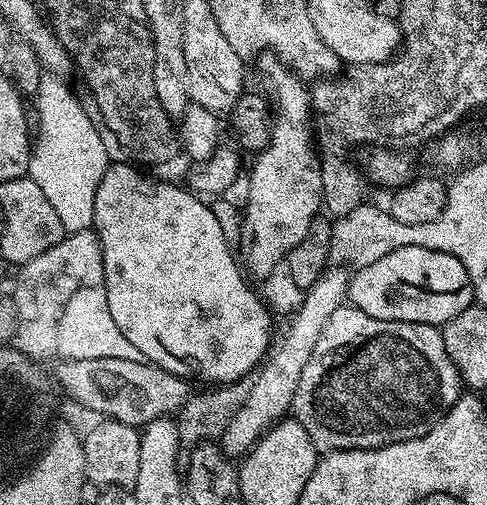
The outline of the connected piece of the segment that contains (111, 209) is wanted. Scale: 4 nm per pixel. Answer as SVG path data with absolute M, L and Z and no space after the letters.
M130 162L110 164L101 185L97 185L97 197L93 201L93 213L95 214L93 228L99 235L104 259L102 290L107 292L109 313L113 317L113 321L117 321L117 329L121 329L121 333L125 333L125 337L129 337L129 342L142 353L146 362L156 363L158 367L174 375L184 377L200 375L201 378L208 379L211 382L208 384L211 385L235 383L238 379L250 376L252 374L250 371L254 372L264 362L265 356L272 346L272 312L256 292L255 295L251 292L250 285L243 280L244 272L241 270L236 256L235 259L231 256L231 247L227 244L226 237L223 236L223 223L203 204L206 202L186 186L178 187L175 183L162 183L159 179L150 179L149 176L142 175L138 170L142 171Z

